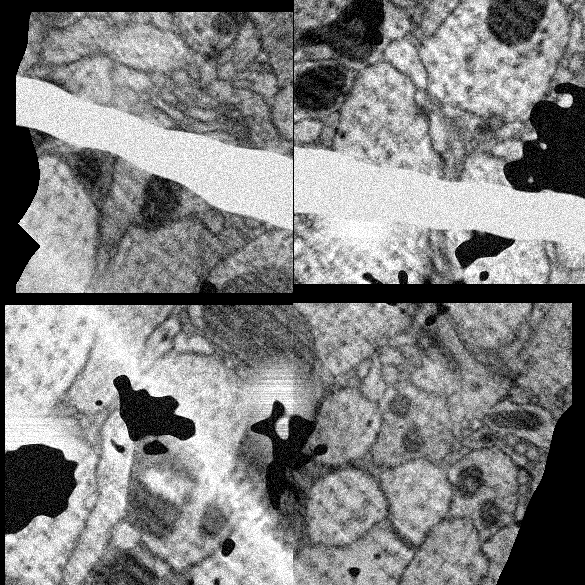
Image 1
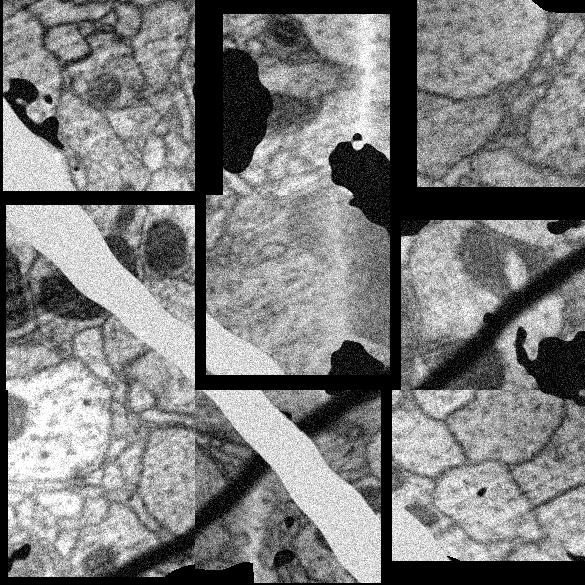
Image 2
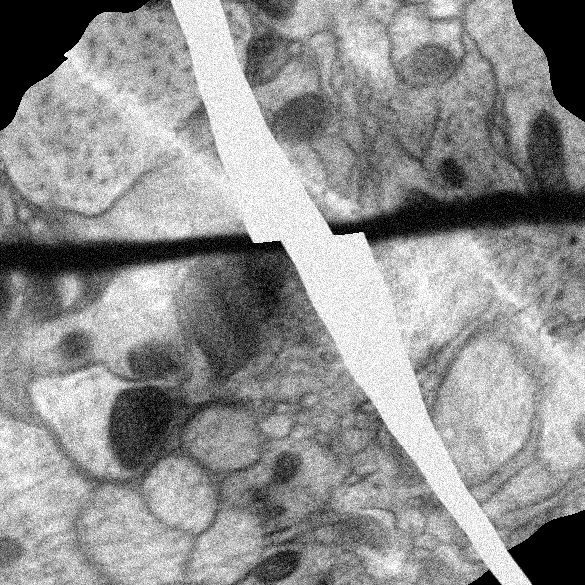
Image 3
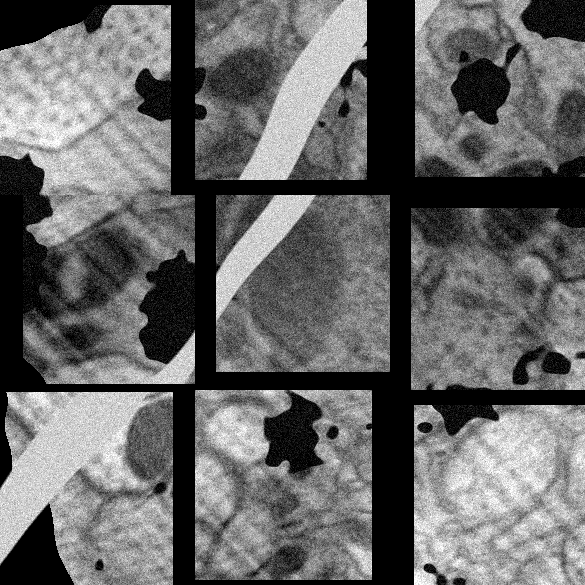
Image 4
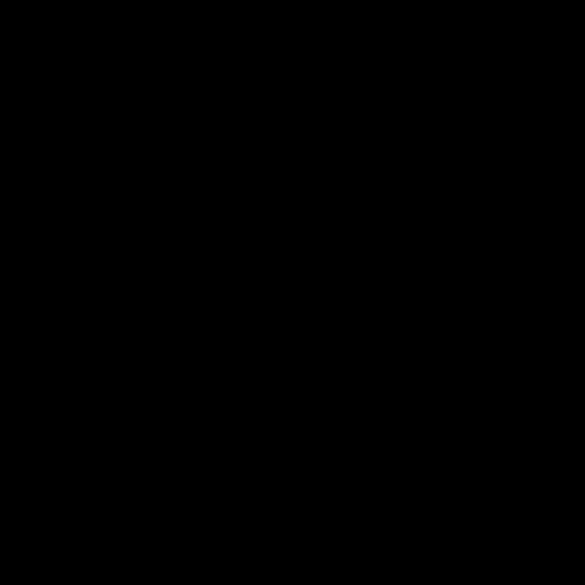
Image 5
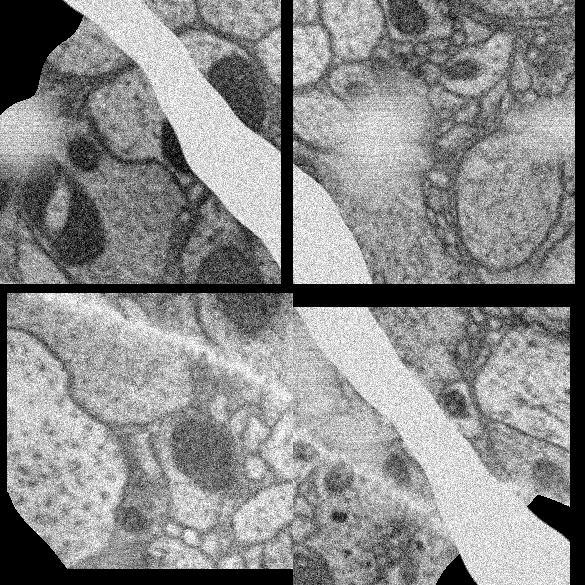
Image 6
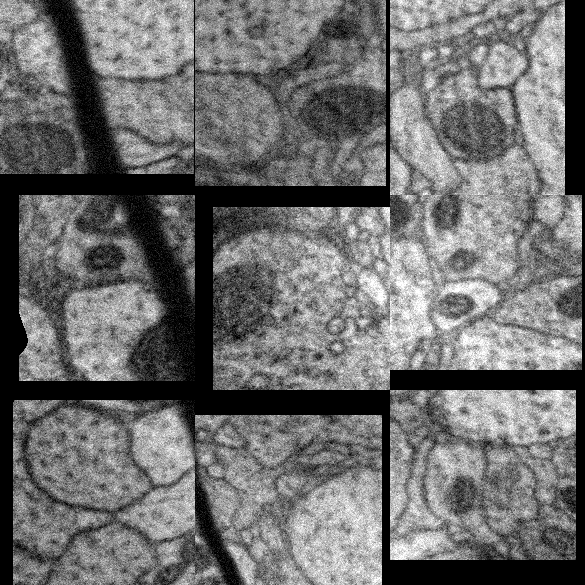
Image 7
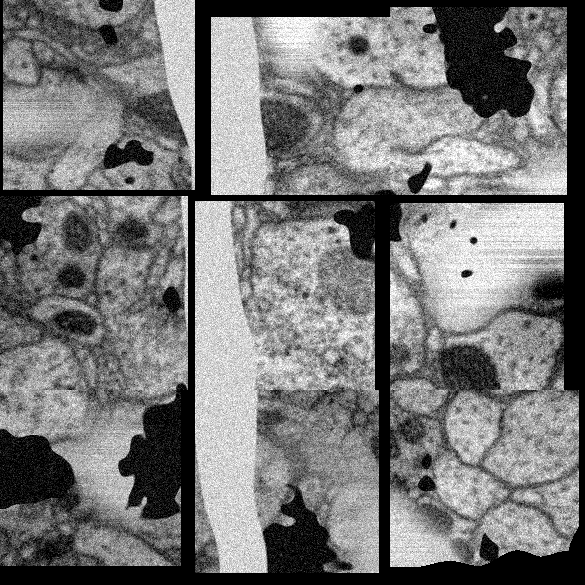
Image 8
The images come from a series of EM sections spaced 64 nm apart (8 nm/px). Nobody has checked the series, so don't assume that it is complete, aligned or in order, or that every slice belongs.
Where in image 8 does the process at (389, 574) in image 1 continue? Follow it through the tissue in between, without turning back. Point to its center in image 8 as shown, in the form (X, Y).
(540, 434)

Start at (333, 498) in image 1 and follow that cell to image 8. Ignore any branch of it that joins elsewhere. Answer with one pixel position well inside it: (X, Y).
(470, 423)

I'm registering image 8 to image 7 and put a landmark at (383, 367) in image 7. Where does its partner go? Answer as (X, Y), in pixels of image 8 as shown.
(162, 353)

